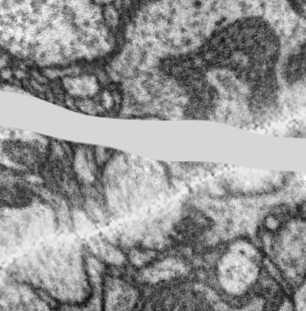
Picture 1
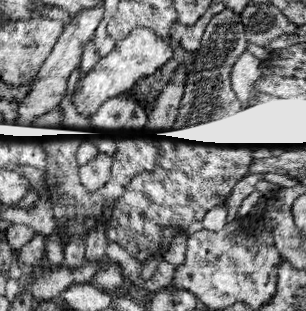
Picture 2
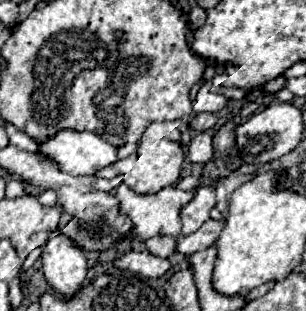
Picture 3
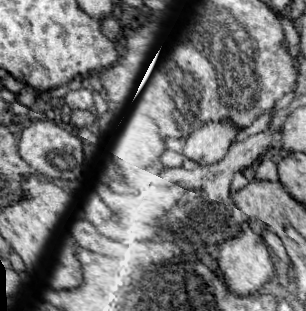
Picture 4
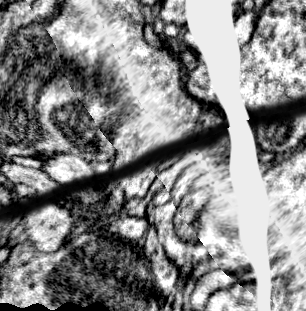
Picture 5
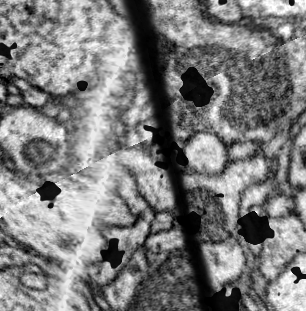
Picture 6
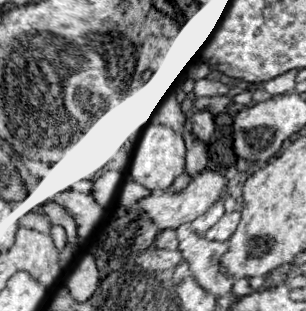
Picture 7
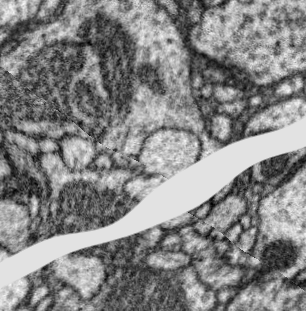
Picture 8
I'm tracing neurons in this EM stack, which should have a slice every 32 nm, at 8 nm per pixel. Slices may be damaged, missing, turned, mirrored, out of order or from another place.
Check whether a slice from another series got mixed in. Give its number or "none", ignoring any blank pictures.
2

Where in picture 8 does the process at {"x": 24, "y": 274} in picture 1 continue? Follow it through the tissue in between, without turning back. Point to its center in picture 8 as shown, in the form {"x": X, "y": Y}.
{"x": 296, "y": 222}

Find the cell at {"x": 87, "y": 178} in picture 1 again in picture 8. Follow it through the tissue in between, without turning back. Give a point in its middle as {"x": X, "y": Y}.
{"x": 220, "y": 127}

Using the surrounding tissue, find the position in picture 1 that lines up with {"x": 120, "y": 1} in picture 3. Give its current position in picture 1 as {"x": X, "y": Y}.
{"x": 188, "y": 8}

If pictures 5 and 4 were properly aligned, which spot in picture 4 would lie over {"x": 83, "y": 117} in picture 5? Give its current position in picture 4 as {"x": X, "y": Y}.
{"x": 179, "y": 85}

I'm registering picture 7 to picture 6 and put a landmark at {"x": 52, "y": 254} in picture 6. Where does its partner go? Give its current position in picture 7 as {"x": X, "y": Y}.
{"x": 277, "y": 262}

